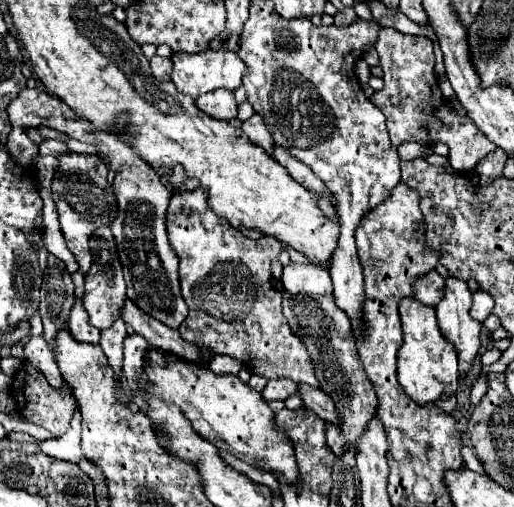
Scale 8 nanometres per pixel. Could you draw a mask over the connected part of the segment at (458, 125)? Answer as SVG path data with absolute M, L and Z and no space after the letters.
M381 27L375 49L385 71L385 87L381 91L375 91L371 103L375 103L387 117L391 143L399 147L403 141L417 141L423 145L443 141L449 147L448 159L455 171L475 169L477 161L489 151L493 151L493 143L479 131L479 127L469 117L457 115L451 101L441 95L433 69L433 41L429 41L427 37L401 33L393 27Z

